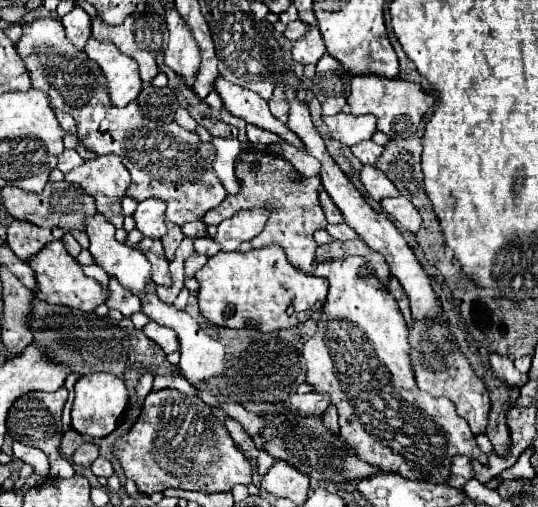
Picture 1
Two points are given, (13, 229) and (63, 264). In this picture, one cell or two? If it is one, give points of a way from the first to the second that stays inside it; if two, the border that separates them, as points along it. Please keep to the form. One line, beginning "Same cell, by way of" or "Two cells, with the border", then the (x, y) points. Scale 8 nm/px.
Two cells, with the border (27, 262), (27, 260), (29, 260), (31, 256), (36, 256), (47, 244), (49, 244), (49, 242), (54, 242), (55, 240), (61, 238)

